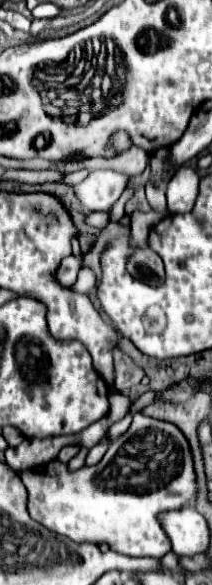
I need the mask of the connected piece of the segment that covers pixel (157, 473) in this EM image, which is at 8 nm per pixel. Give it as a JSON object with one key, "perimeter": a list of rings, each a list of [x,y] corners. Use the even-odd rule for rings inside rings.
{"perimeter":[[[135,413],[131,427],[117,437],[105,457],[93,467],[81,467],[77,471],[69,471],[65,463],[53,459],[45,465],[37,465],[19,473],[23,485],[27,487],[27,511],[29,515],[45,525],[47,529],[69,537],[79,543],[107,543],[113,551],[131,557],[163,557],[171,551],[171,543],[157,523],[157,513],[181,509],[185,503],[193,501],[195,495],[195,473],[191,463],[191,451],[187,439],[175,425],[159,419],[145,417]]]}

